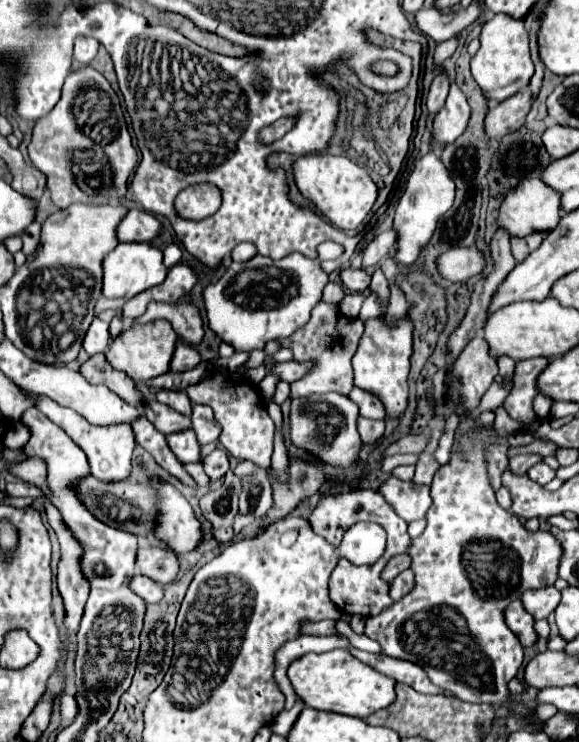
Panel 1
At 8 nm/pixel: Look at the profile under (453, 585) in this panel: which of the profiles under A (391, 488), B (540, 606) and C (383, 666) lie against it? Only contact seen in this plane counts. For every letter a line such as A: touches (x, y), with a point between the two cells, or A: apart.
A: touches (432, 501)
B: touches (536, 588)
C: touches (422, 669)

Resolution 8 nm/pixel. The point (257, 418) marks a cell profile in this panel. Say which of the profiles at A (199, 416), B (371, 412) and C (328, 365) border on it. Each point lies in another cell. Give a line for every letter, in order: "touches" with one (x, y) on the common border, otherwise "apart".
A: touches (213, 416)
B: apart
C: apart

